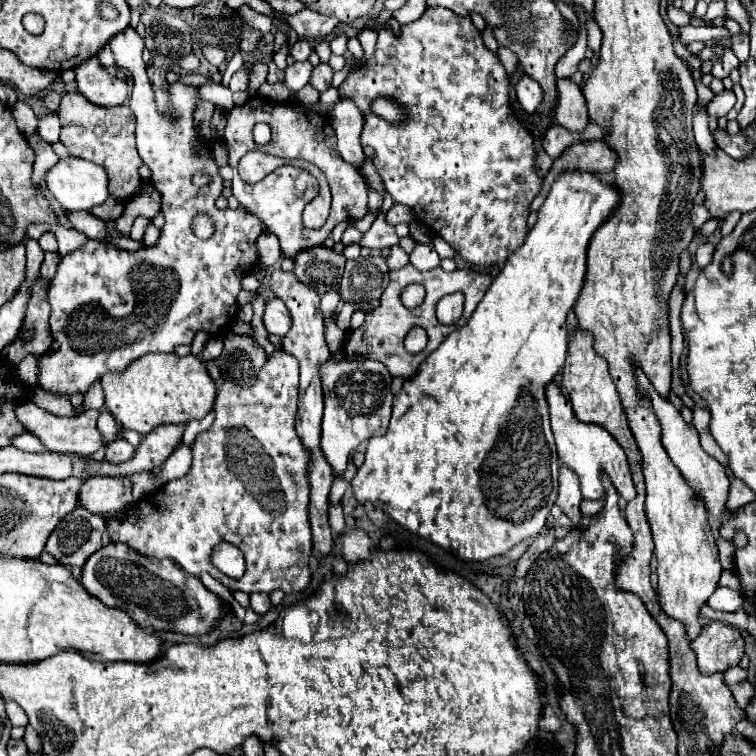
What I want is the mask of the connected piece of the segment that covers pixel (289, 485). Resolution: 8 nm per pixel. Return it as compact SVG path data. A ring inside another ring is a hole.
M280 348L268 358L268 362L258 372L254 386L248 390L240 390L236 384L224 382L214 402L216 422L206 432L198 434L190 446L192 466L188 474L164 484L154 496L136 502L130 512L110 516L106 520L110 542L122 542L142 556L170 558L178 562L190 576L208 572L226 588L242 590L246 594L268 594L274 590L292 594L304 590L310 582L308 562L312 554L312 536L308 526L310 522L306 520L306 452L302 452L302 442L294 430L296 398L298 362ZM222 540L236 544L246 556L246 572L240 580L228 578L210 562L212 548Z

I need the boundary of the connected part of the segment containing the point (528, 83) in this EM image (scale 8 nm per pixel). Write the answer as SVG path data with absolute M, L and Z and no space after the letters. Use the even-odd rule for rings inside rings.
M524 76L518 86L516 86L516 94L518 94L518 102L522 104L522 108L532 114L538 110L538 106L544 100L544 90L540 88L540 84L528 76Z

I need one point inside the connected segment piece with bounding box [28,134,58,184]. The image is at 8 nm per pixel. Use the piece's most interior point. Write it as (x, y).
(45, 158)

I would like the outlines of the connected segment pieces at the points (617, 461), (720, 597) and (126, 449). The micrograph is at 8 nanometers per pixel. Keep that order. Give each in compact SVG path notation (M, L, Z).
M550 384L546 388L546 398L548 398L548 406L550 406L550 422L552 422L552 432L554 432L554 438L556 438L556 448L558 448L560 462L566 464L568 468L572 468L578 474L584 499L598 500L603 497L604 487L600 478L598 478L600 470L602 470L602 472L606 472L610 476L614 488L618 490L618 494L626 502L634 500L636 488L632 484L632 476L630 476L630 468L628 468L628 462L626 462L626 454L618 446L614 436L610 436L610 432L606 432L598 424L580 422L574 416L574 410L570 408L570 400L566 400L566 396L560 392L560 388L556 384Z
M716 588L714 594L708 598L708 606L712 610L722 610L722 612L736 612L742 606L744 598L740 592L734 592L730 588Z
M124 438L114 440L108 448L106 448L106 460L110 462L124 462L130 460L134 454L134 446L130 442L126 442Z

